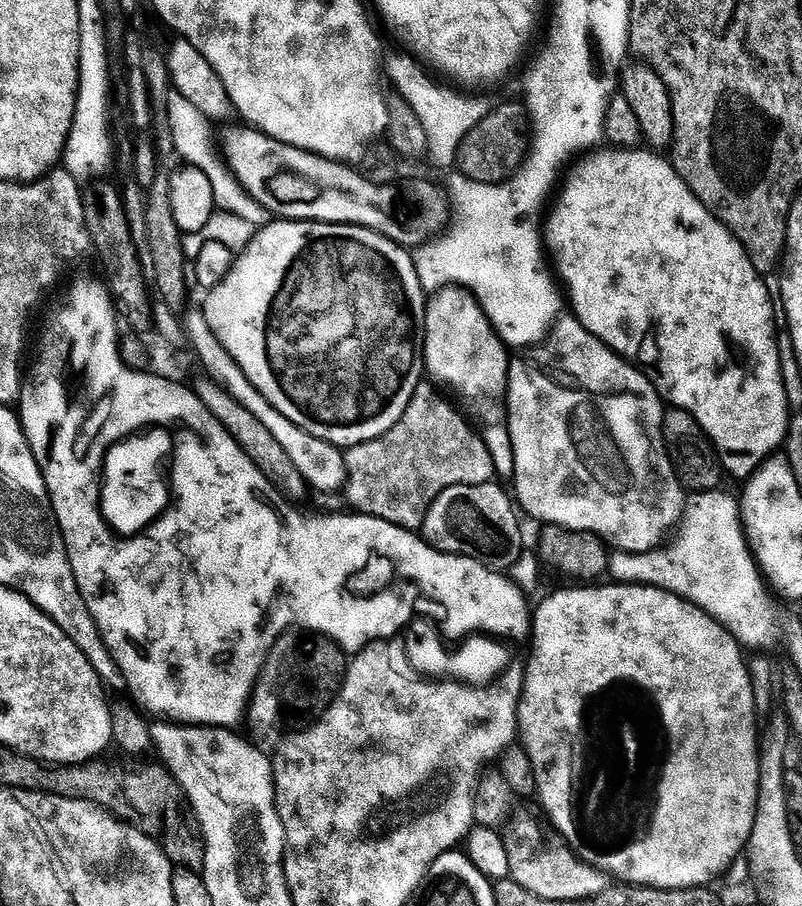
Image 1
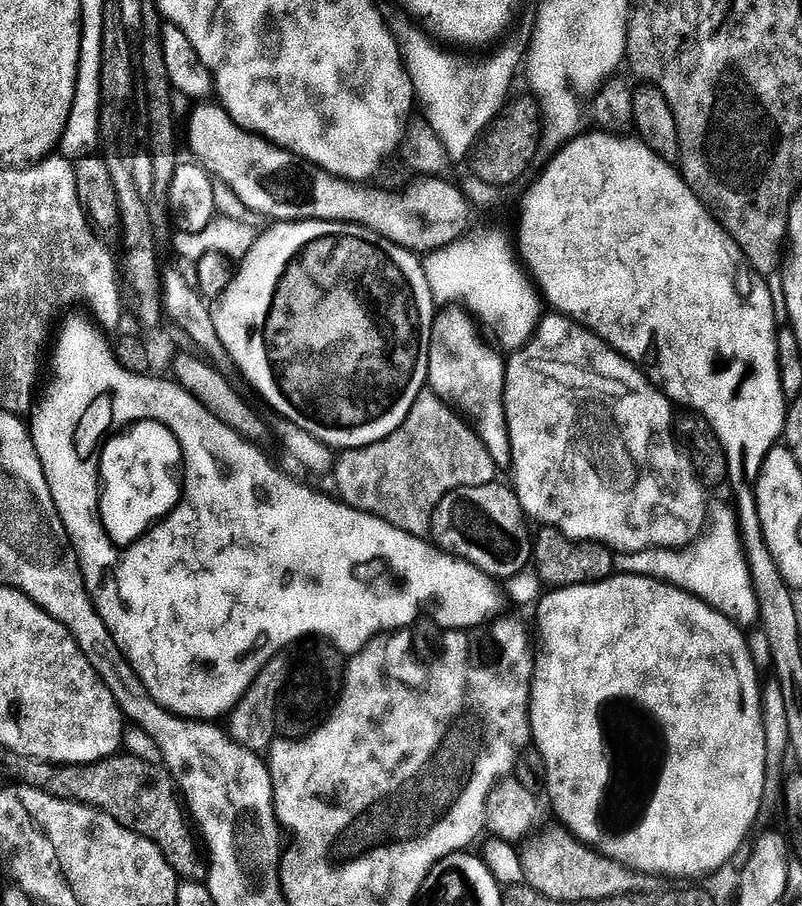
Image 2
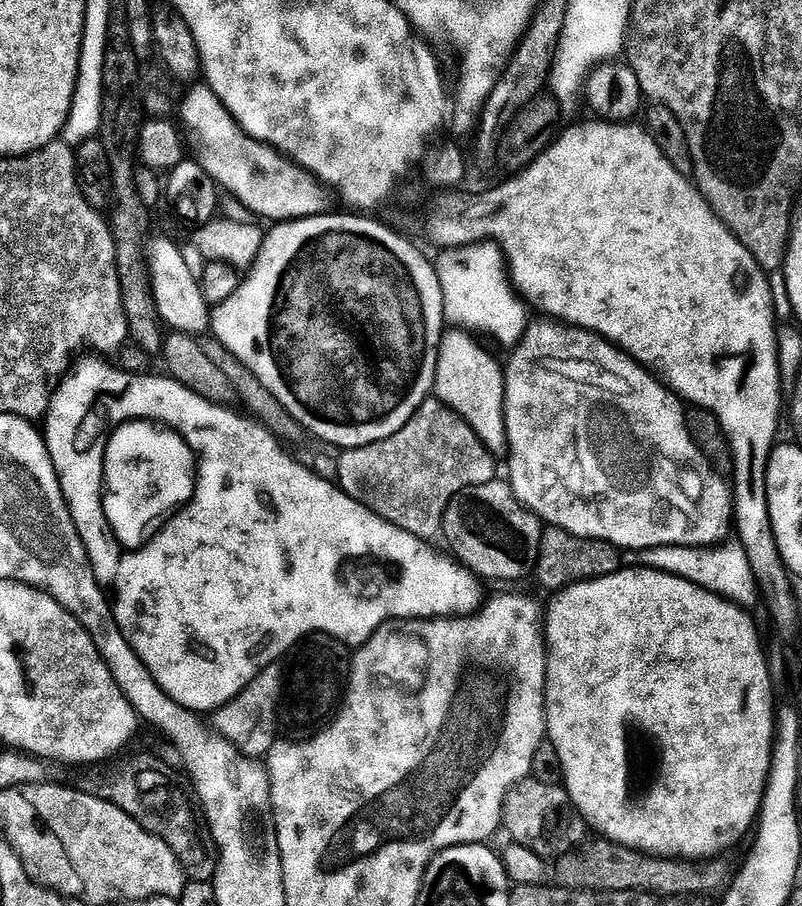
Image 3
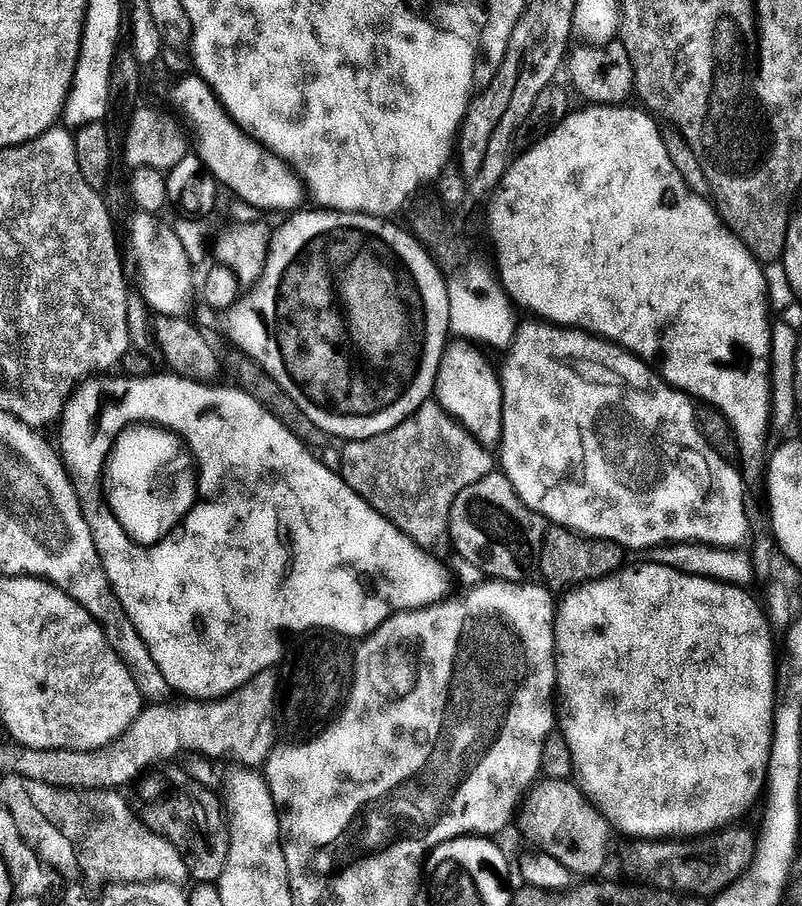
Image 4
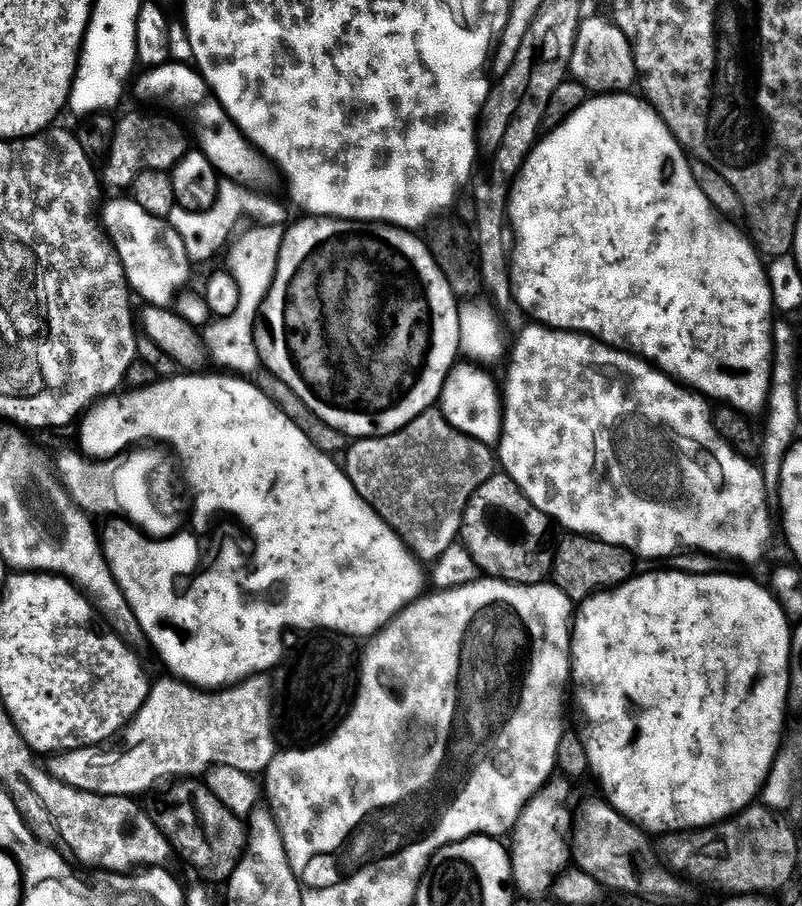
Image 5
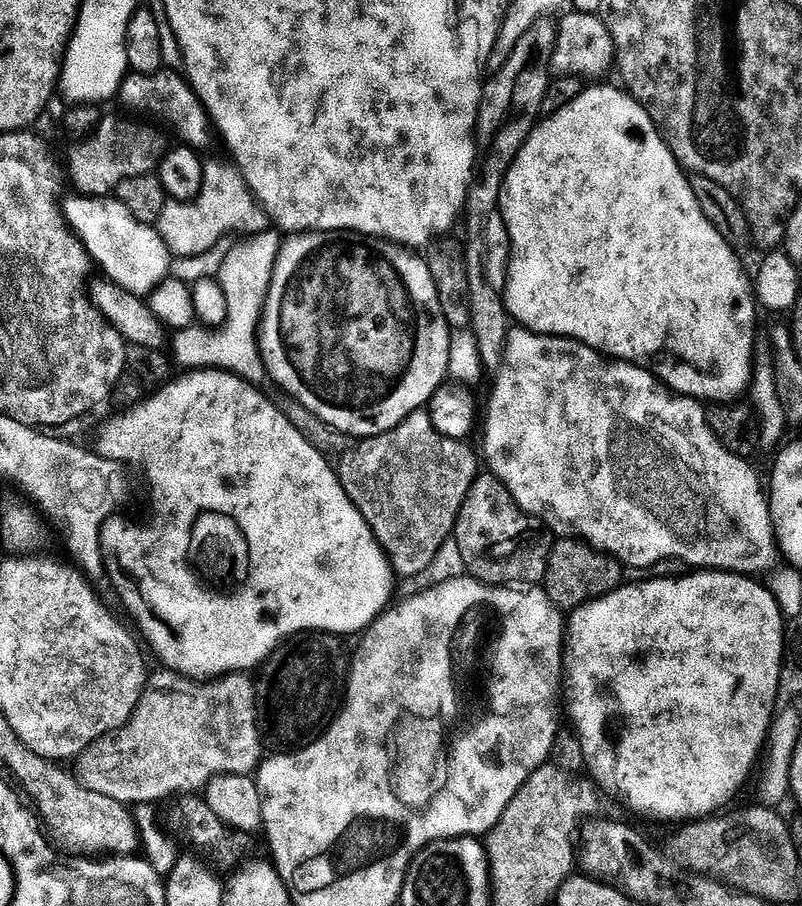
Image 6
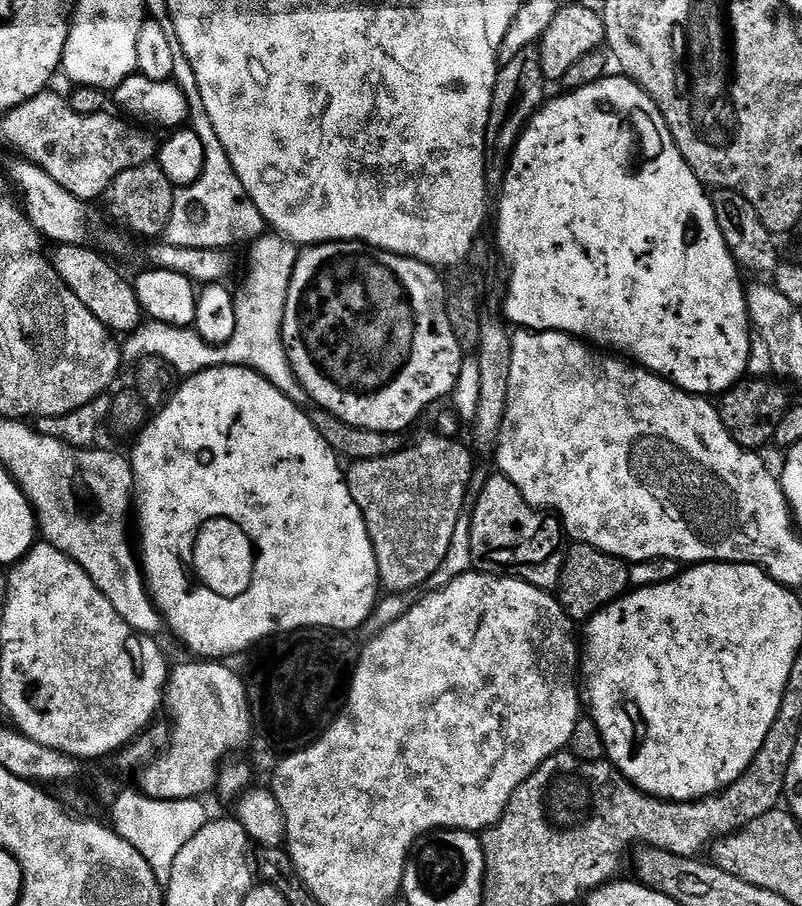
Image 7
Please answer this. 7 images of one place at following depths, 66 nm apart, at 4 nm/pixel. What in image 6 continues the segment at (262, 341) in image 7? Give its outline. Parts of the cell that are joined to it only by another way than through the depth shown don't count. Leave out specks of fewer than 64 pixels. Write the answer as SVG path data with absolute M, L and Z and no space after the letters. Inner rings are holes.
M269 230L251 235L244 243L235 243L223 266L217 281L224 292L227 303L228 322L215 343L208 345L208 356L214 358L214 368L218 370L240 370L236 368L265 367L262 346L260 343L260 327L266 310L266 300L270 298L272 280L278 267L280 249L283 245L281 233Z

